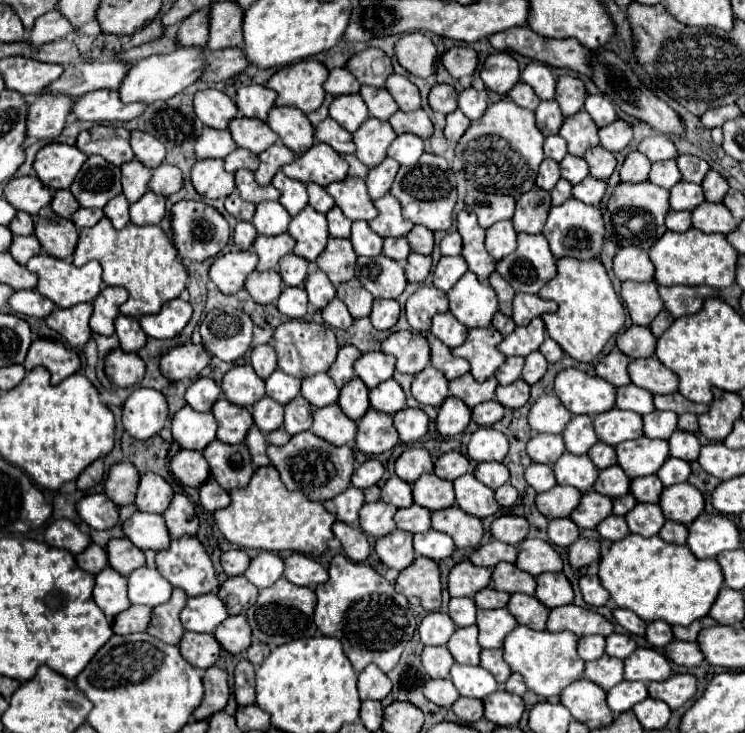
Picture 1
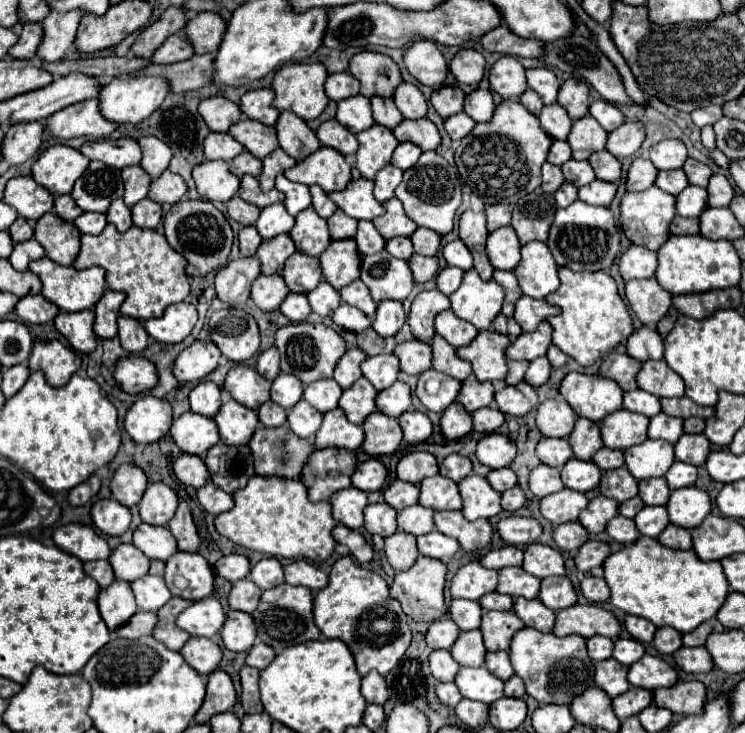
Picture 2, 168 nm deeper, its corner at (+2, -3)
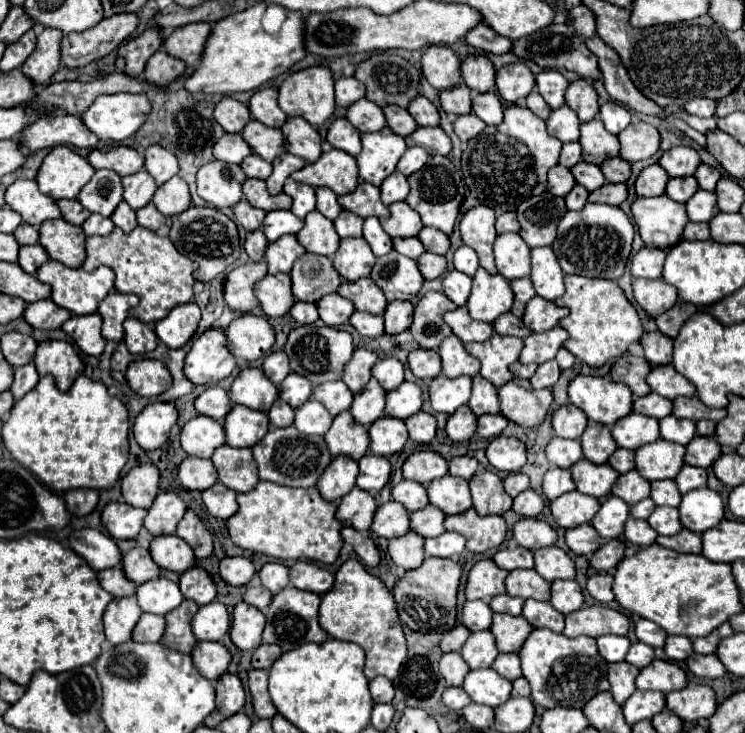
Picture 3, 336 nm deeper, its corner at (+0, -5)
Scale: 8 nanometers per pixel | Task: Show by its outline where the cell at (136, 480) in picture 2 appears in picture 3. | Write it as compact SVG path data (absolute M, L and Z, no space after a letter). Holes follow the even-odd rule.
M140 464L122 478L122 494L130 506L150 508L158 494L160 472L154 464Z

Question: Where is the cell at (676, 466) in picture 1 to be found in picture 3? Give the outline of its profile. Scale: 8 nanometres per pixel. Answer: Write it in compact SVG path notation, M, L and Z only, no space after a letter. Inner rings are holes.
M686 464L686 466L682 466L680 474L676 476L676 484L678 484L678 490L682 494L696 490L696 488L702 488L702 486L706 486L706 470L700 466Z

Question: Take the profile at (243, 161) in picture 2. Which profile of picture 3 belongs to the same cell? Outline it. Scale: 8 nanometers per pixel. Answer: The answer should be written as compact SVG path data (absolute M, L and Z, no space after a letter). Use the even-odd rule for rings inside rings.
M250 154L248 158L242 160L242 170L248 178L260 178L260 180L266 180L270 174L272 174L272 164L262 160L258 154Z

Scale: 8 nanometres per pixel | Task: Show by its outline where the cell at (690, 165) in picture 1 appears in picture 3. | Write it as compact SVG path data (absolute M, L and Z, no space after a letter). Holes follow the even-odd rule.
M700 164L698 170L696 170L696 176L694 176L694 178L698 180L698 186L700 186L702 190L710 190L710 192L714 192L716 182L720 180L720 172L718 172L716 168L708 166L708 164Z

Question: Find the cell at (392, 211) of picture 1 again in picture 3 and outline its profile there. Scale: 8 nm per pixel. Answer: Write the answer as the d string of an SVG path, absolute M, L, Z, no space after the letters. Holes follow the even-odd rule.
M396 202L390 206L390 216L382 220L382 228L390 238L398 238L398 236L418 236L418 232L424 226L416 210L412 210L406 202Z

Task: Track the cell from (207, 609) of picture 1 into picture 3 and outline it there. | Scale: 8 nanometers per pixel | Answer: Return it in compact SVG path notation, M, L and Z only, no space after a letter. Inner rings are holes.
M218 600L202 606L192 618L192 632L198 640L222 640L228 628L228 610Z

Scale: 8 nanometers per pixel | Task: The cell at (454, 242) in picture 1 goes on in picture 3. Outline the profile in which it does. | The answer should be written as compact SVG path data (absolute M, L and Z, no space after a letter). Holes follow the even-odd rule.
M462 244L456 252L454 252L454 268L458 270L458 272L464 272L464 274L468 274L468 276L474 276L476 274L476 270L478 270L478 256L476 256L476 252L470 248L470 246L466 246L466 244Z

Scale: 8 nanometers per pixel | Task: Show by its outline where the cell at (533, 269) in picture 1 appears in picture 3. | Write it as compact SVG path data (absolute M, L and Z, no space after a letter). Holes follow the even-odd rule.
M552 248L532 250L532 284L536 294L546 300L556 300L564 294L564 272L560 270L558 258Z

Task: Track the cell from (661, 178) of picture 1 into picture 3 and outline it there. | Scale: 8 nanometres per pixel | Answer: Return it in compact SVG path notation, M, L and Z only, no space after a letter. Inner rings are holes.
M692 176L670 178L670 182L666 186L666 194L676 202L688 202L696 190L698 190L698 182Z

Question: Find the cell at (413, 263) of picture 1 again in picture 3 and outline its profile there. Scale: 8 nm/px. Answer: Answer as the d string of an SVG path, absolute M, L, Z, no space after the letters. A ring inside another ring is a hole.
M424 252L418 258L418 266L420 266L420 272L424 274L426 280L434 280L434 278L444 276L444 272L446 272L446 258L438 256L438 254Z

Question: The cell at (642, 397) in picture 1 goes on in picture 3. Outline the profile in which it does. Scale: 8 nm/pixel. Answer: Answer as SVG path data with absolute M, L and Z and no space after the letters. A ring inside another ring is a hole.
M650 392L648 396L642 396L642 398L634 400L634 412L654 416L654 418L660 420L660 418L672 414L672 400L660 396L656 392Z

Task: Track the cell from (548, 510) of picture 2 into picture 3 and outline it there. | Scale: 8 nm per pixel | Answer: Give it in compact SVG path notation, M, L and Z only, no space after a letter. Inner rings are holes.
M574 490L552 500L550 510L554 520L568 530L590 522L594 514L600 510L600 500L594 496L584 496L582 492Z

